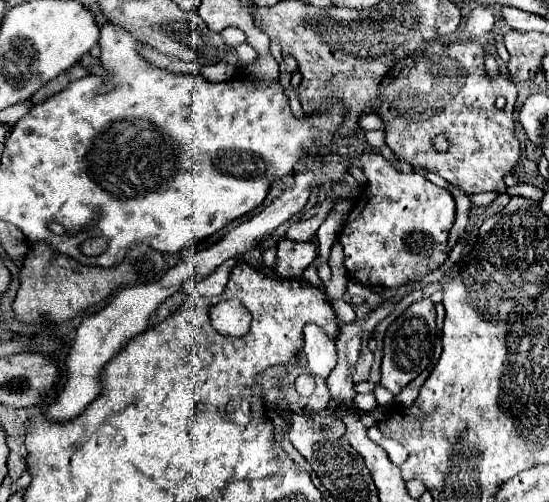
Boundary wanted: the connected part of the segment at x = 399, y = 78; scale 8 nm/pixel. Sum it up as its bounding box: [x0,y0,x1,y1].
[377,41,521,193]

